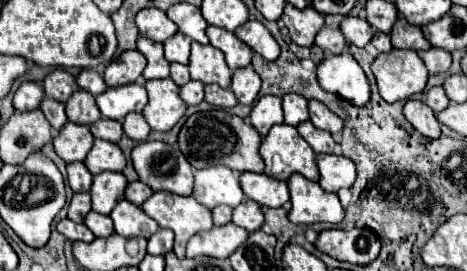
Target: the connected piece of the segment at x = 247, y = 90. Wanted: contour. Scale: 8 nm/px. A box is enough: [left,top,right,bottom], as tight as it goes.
[231,67,261,105]

